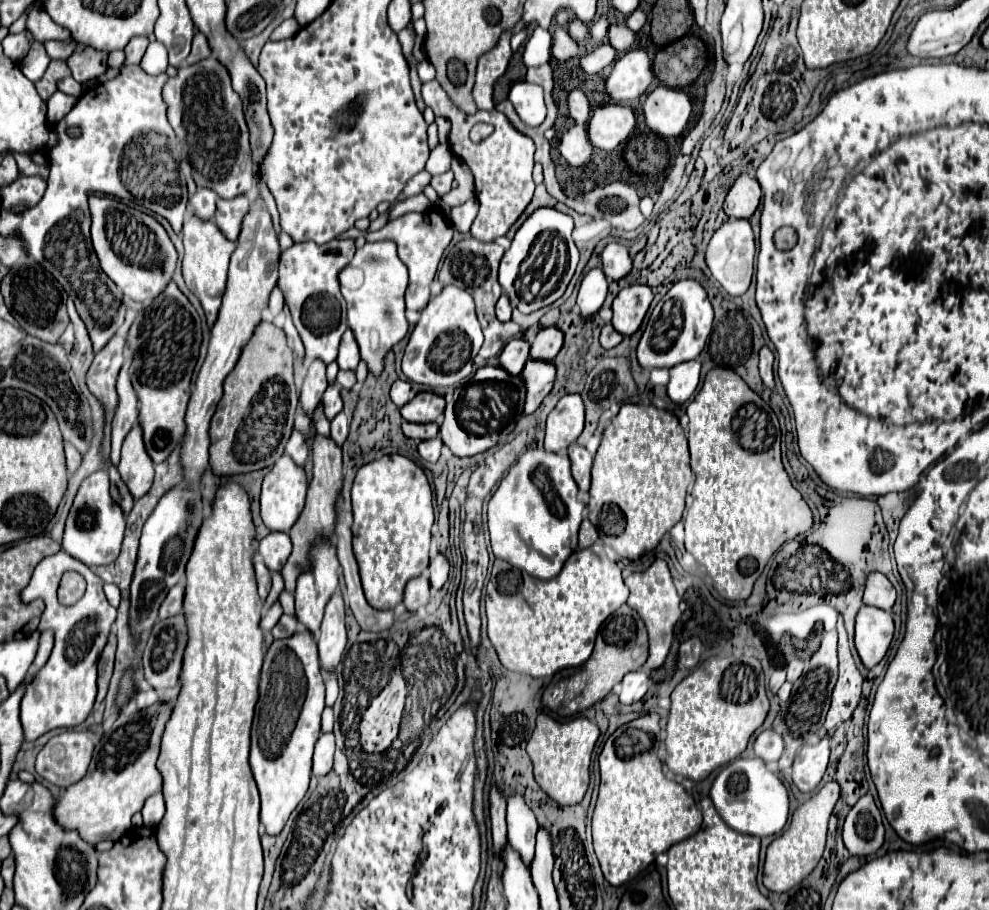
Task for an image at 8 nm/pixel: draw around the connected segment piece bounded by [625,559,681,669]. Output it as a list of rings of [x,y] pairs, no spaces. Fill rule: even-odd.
[[[657,559],[649,569],[641,571],[641,573],[631,573],[625,579],[625,585],[631,591],[631,595],[627,599],[627,605],[631,605],[631,609],[635,609],[639,613],[639,617],[643,619],[643,623],[649,631],[649,659],[647,659],[645,665],[649,669],[657,669],[657,667],[663,665],[663,661],[669,653],[669,647],[671,647],[671,641],[673,641],[673,627],[681,617],[681,609],[679,609],[681,597],[677,595],[677,589],[673,585],[667,563],[661,561],[661,559]]]

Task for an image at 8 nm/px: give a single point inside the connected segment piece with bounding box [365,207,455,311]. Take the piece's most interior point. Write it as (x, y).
(421, 243)

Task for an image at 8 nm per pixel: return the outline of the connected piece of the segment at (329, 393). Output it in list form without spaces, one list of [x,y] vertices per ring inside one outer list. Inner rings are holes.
[[[329,383],[327,391],[323,393],[323,407],[325,407],[325,415],[327,419],[331,421],[341,409],[343,409],[343,403],[341,403],[341,395],[339,395],[339,387],[335,383]]]

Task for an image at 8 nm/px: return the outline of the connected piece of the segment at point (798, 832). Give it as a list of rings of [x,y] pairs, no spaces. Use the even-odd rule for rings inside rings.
[[[835,781],[825,783],[821,791],[817,791],[811,799],[807,799],[803,805],[799,805],[791,817],[791,825],[787,831],[783,831],[769,847],[763,867],[763,885],[769,891],[783,893],[791,887],[799,885],[819,863],[823,849],[825,849],[825,835],[827,835],[827,821],[833,813],[833,807],[839,799],[839,785]]]

